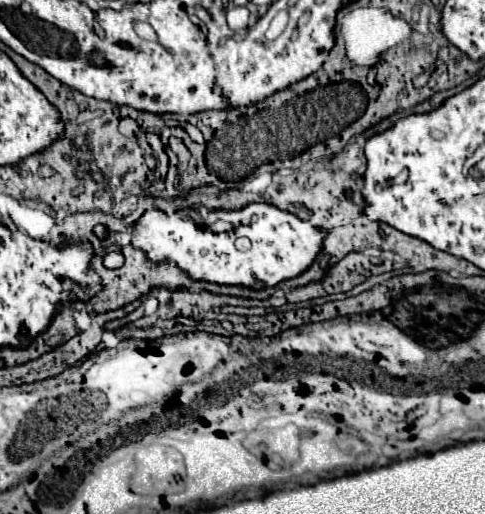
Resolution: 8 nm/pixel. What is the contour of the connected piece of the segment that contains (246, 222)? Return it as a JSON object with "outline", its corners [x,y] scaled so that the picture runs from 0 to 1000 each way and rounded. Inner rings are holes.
{"outline":[[[513,397],[501,409],[435,412],[435,424],[468,428],[489,440],[485,451],[464,455],[439,455],[431,444],[406,440],[402,412],[406,405],[381,405],[377,420],[373,409],[365,409],[357,420],[344,420],[332,409],[303,409],[278,440],[278,455],[270,467],[274,479],[299,486],[311,506],[328,502],[365,510],[402,545],[497,553],[509,560],[571,556],[579,545],[604,541],[633,525],[666,486],[666,447],[559,397]],[[489,459],[513,463],[518,482],[493,490],[485,482]]]}

